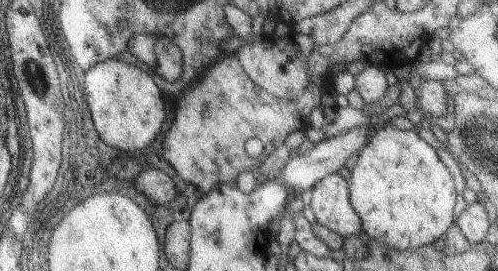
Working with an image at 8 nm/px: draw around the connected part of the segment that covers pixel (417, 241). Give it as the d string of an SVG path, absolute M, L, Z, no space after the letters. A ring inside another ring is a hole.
M387 123L373 126L349 173L346 181L348 199L360 220L362 234L387 248L404 251L431 244L454 222L452 207L457 194L452 176L436 156L435 149L420 139L415 129L394 129Z

